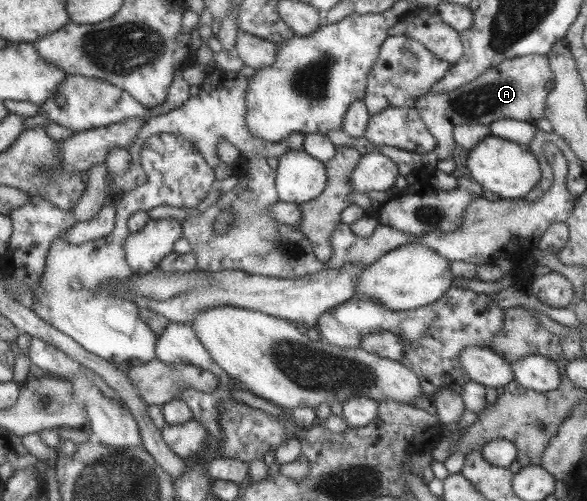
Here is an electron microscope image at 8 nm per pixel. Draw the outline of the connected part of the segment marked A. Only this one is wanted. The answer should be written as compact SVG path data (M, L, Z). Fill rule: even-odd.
M529 54L528 56L515 57L502 60L499 65L489 67L477 79L449 91L449 93L431 93L419 97L415 108L424 121L426 128L435 136L437 147L427 153L417 153L399 149L398 147L375 147L398 166L399 174L404 175L409 189L417 185L424 177L429 177L437 172L437 161L453 159L457 147L453 144L455 126L463 124L490 125L497 119L511 118L519 121L536 123L545 118L546 99L555 87L555 74L549 68L549 58L545 55Z

